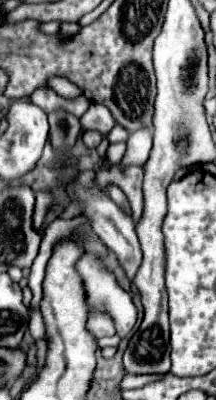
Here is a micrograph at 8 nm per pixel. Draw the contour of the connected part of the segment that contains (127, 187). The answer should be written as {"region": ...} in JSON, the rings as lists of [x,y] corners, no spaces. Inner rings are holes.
{"region":[[[127,166],[126,168],[111,167],[109,170],[98,172],[96,183],[100,188],[106,189],[110,184],[120,186],[132,204],[132,222],[138,224],[144,212],[144,196],[142,196],[142,178],[144,170],[140,166]]]}

